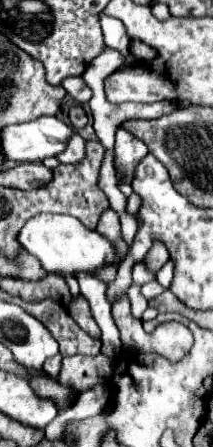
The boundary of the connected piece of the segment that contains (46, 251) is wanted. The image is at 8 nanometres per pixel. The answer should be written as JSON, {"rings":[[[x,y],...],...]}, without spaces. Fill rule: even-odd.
{"rings":[[[42,213],[30,217],[22,227],[18,239],[28,253],[40,259],[42,267],[48,273],[60,273],[60,275],[74,275],[78,271],[90,273],[102,265],[120,261],[114,245],[106,237],[102,237],[98,231],[84,229],[84,225],[76,217],[68,217],[68,215]]]}

